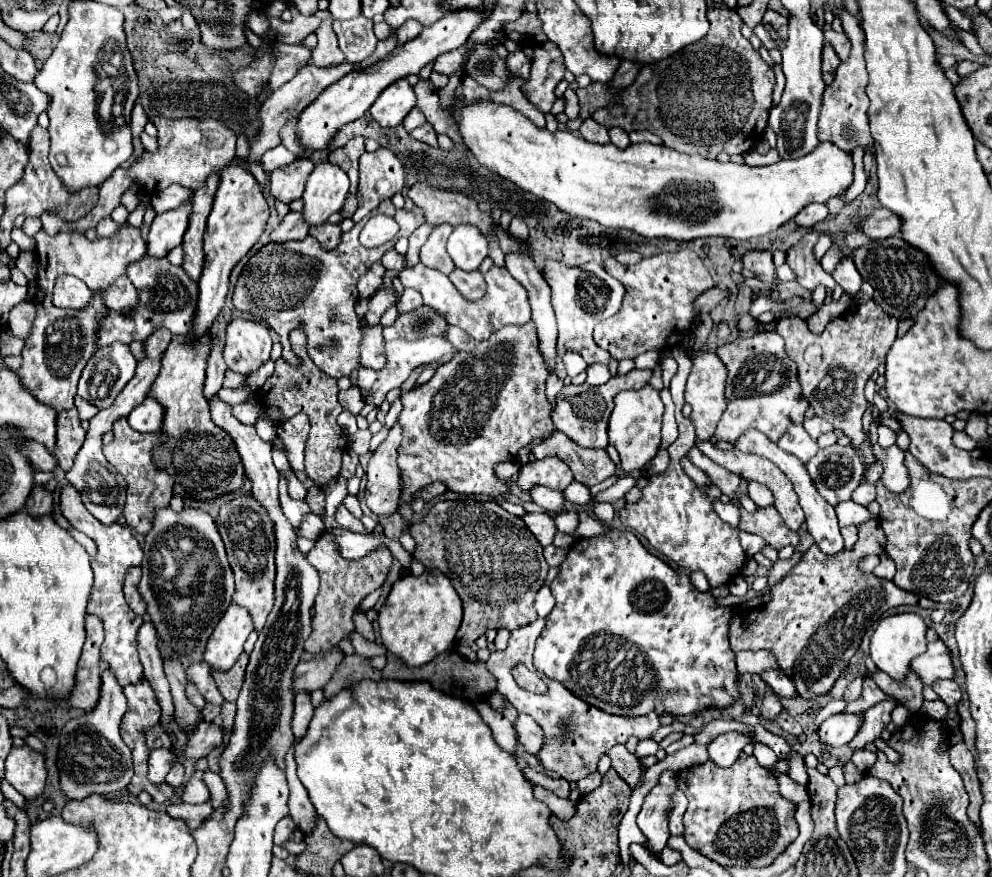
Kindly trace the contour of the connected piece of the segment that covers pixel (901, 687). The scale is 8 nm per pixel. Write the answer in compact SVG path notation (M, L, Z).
M880 670L875 672L868 671L868 675L872 676L877 686L886 694L900 700L910 713L913 714L921 709L924 703L922 696L924 684L914 672L910 672L902 683L894 681Z

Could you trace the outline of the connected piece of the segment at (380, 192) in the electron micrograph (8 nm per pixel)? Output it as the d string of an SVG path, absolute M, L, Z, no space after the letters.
M378 148L376 152L364 152L360 156L360 186L358 186L358 210L352 222L358 224L368 216L382 200L392 198L404 186L404 164L392 150Z

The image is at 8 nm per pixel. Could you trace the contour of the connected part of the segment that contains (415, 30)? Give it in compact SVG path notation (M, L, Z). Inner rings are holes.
M416 20L404 22L404 26L398 28L398 44L404 44L408 40L414 40L420 34L420 30L422 30L422 26Z

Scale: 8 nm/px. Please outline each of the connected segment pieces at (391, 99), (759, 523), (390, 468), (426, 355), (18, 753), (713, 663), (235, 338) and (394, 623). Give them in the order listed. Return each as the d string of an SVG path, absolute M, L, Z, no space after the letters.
M396 80L392 82L380 96L378 100L372 104L370 114L372 118L384 126L384 128L392 128L402 124L402 120L406 118L406 114L416 106L416 96L412 86L408 84L408 80Z
M740 506L740 530L750 532L750 534L758 534L762 536L772 548L782 550L784 546L798 544L798 534L794 530L790 530L782 516L778 514L778 510L774 506L766 506L766 508L758 508L756 512L746 512Z
M394 424L384 444L380 444L366 468L364 500L368 508L378 516L390 516L400 504L400 468L396 464L396 450L402 442L402 428Z
M424 338L420 342L408 342L408 340L392 340L392 342L384 342L384 352L386 352L386 366L382 370L370 370L370 368L360 368L358 370L358 378L356 378L356 386L362 392L364 402L372 404L372 406L380 406L382 400L386 398L386 394L392 388L398 388L406 382L408 374L418 368L418 366L426 366L432 364L440 358L448 358L452 356L456 350L454 346L444 340L444 338Z
M30 746L12 748L6 758L4 776L26 800L34 800L42 794L46 782L44 756Z
M612 530L612 534L606 534L606 536L596 536L596 538L586 538L586 540L574 542L560 568L562 570L560 570L558 578L550 584L552 594L556 598L556 606L546 616L546 626L540 632L540 636L536 640L536 648L534 648L534 668L538 672L560 682L564 688L568 688L574 696L582 698L590 706L596 706L608 714L618 714L618 716L626 716L626 718L638 718L638 716L650 714L654 710L658 716L662 716L662 714L686 716L686 714L696 714L704 708L722 710L722 708L732 706L738 700L738 696L740 696L738 694L738 672L736 672L736 664L734 664L734 652L728 644L728 626L738 608L718 606L710 592L698 592L690 584L686 574L676 572L664 560L650 554L632 532L624 532L624 530Z
M234 318L226 328L226 346L224 346L224 362L230 370L238 374L252 374L270 358L272 338L266 326L246 320Z
M426 572L422 576L400 578L384 606L380 608L380 638L388 652L396 654L406 666L416 668L454 646L456 632L462 622L462 600L442 572Z

